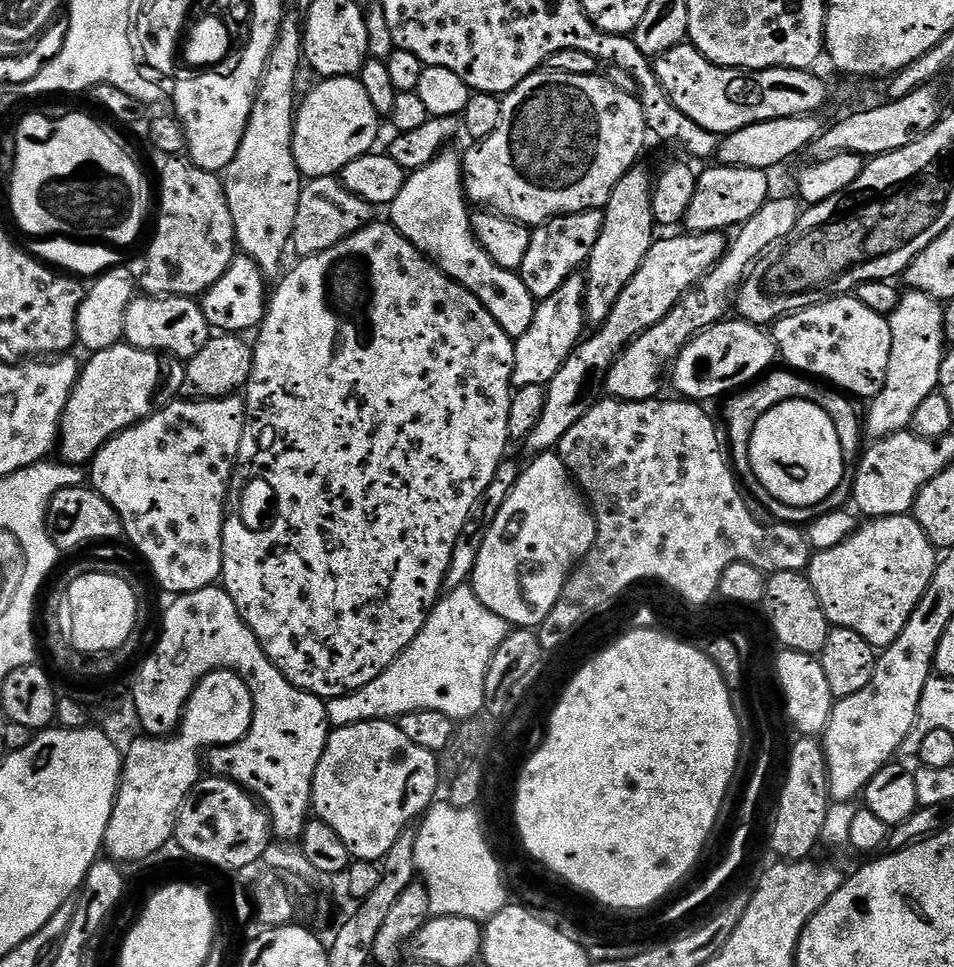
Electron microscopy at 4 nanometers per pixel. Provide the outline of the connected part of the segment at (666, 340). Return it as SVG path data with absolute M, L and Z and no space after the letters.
M780 196L777 200L776 197L770 198L762 206L762 210L754 214L754 218L740 225L717 264L681 297L674 310L670 310L670 314L662 318L662 322L650 326L650 330L636 337L617 358L616 365L608 371L608 377L603 382L603 387L608 388L607 395L618 400L657 399L663 393L660 391L664 388L664 380L666 384L680 351L698 333L720 323L733 311L740 285L748 277L748 269L760 259L766 249L785 240L790 230L798 226L801 211L799 199L791 200L788 196Z

